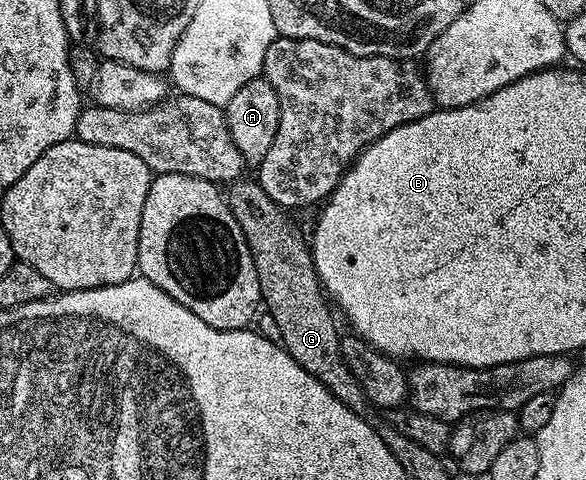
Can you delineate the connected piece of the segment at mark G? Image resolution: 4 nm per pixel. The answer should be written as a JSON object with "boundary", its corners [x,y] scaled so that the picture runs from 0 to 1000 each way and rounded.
{"boundary":[[[420,373],[399,379],[386,410],[420,492],[428,540],[440,569],[445,627],[474,683],[480,719],[512,765],[529,775],[599,856],[626,865],[630,833],[582,738],[584,700],[558,644],[561,631],[534,556],[531,519],[520,490],[517,496],[510,475],[488,450],[490,440],[454,406],[442,377]]]}

